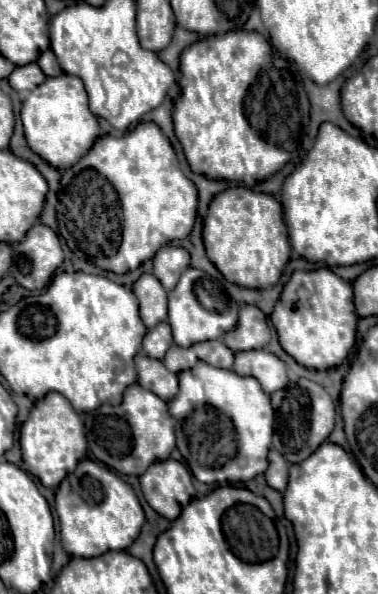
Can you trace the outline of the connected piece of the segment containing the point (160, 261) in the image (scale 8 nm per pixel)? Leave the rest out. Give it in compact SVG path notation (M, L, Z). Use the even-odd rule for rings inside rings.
M165 245L163 249L159 249L159 253L153 257L153 263L155 263L155 269L153 269L153 275L159 277L161 285L171 291L181 273L189 267L189 261L191 261L191 255L187 249L183 247L173 247L173 245Z

